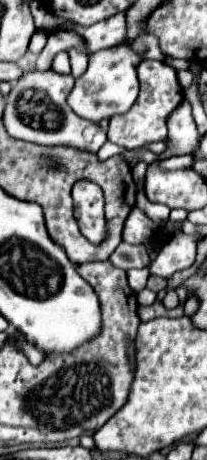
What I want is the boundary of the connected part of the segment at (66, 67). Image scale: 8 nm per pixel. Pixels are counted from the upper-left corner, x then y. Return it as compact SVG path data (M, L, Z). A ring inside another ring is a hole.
M59 52L53 62L51 62L51 68L55 72L61 72L61 74L71 74L71 62L69 62L69 54L67 52Z

